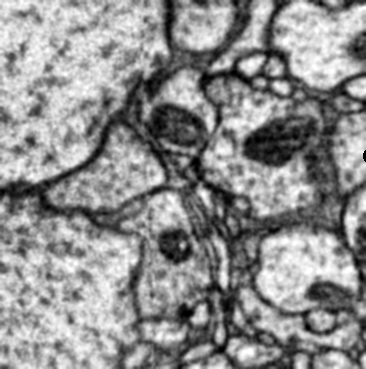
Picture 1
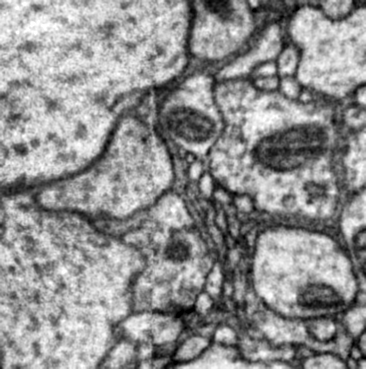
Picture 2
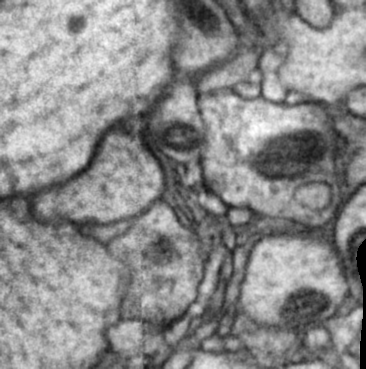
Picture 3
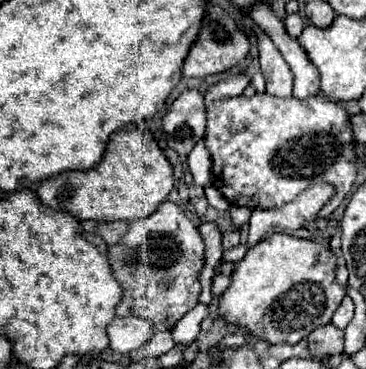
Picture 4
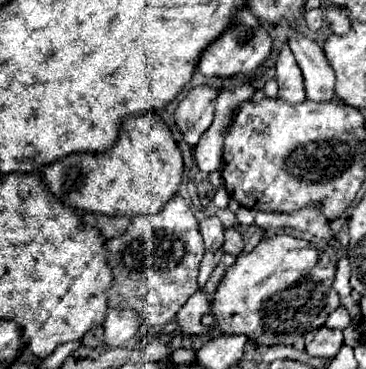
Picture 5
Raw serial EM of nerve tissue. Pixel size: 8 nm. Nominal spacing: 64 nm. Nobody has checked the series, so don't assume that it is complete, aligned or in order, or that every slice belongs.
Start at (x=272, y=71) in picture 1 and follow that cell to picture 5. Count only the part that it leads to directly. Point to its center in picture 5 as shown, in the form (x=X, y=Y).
(x=315, y=19)

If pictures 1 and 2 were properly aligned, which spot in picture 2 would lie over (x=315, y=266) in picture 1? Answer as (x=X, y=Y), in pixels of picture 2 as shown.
(x=314, y=265)

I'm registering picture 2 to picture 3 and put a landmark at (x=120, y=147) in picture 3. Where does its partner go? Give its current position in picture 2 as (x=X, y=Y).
(x=135, y=136)

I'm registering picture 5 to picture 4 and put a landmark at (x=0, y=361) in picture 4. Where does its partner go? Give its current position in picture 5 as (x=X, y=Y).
(x=0, y=349)

